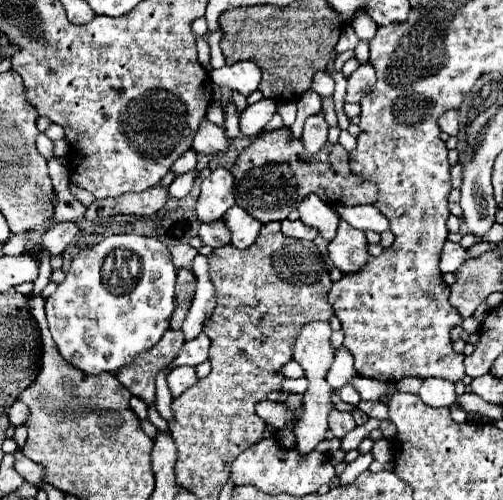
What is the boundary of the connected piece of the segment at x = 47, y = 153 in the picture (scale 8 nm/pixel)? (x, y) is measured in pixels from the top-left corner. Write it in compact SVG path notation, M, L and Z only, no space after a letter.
M40 133L38 135L38 151L40 151L40 155L46 159L46 161L50 161L52 157L54 157L54 143L44 135L44 133Z

